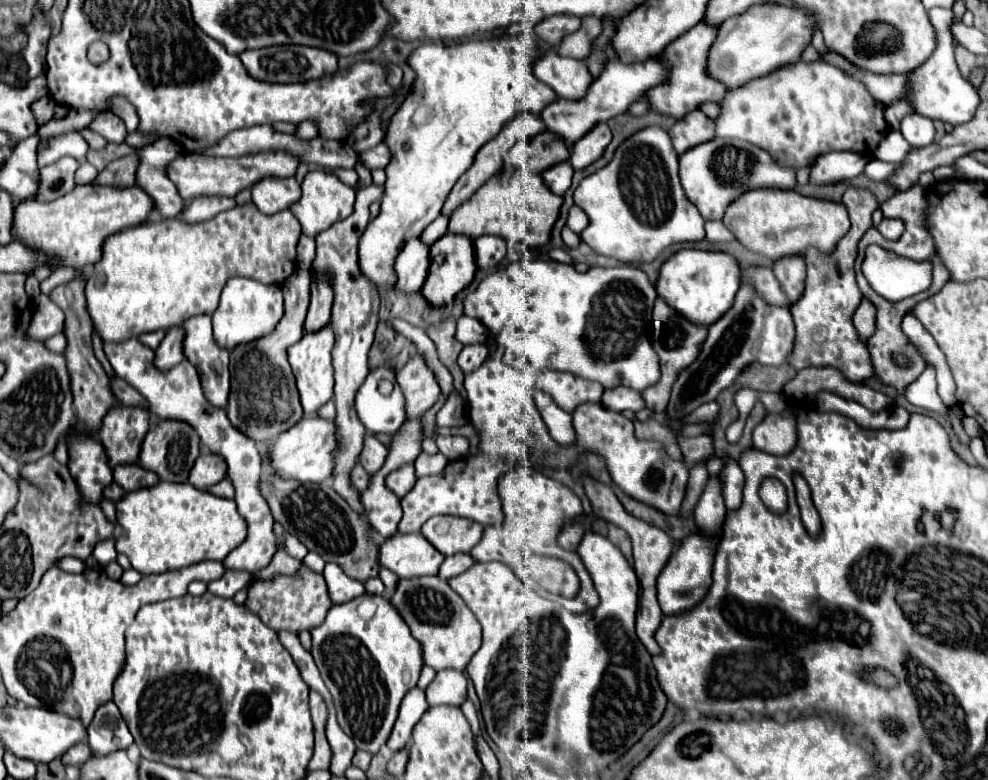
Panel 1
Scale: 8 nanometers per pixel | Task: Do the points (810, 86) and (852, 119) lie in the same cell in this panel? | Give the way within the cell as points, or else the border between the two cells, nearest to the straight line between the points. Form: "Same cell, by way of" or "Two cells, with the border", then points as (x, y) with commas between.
Same cell, by way of (831, 117)

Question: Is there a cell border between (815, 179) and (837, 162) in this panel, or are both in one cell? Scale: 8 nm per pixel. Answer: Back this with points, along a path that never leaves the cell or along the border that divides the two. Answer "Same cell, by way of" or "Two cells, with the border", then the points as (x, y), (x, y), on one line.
Same cell, by way of (823, 178)

